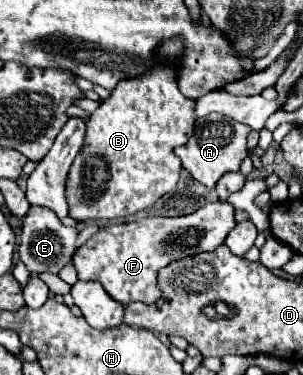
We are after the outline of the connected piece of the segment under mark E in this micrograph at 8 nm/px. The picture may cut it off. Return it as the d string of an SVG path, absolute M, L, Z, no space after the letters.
M31 207L23 221L19 259L25 263L25 267L33 275L39 275L43 271L59 273L59 269L71 259L71 255L75 251L75 239L77 239L77 231L73 227L61 225L61 221L53 215L53 211L45 209L45 207Z

